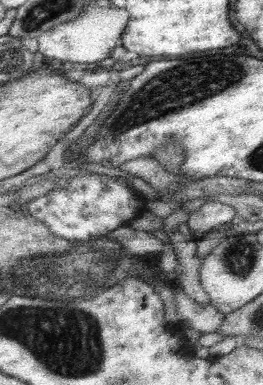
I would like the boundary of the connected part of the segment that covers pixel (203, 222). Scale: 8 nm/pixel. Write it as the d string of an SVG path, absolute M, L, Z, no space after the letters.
M207 201L199 209L190 213L185 223L190 233L203 235L219 225L229 223L234 216L235 212L231 207L221 205L219 202Z

